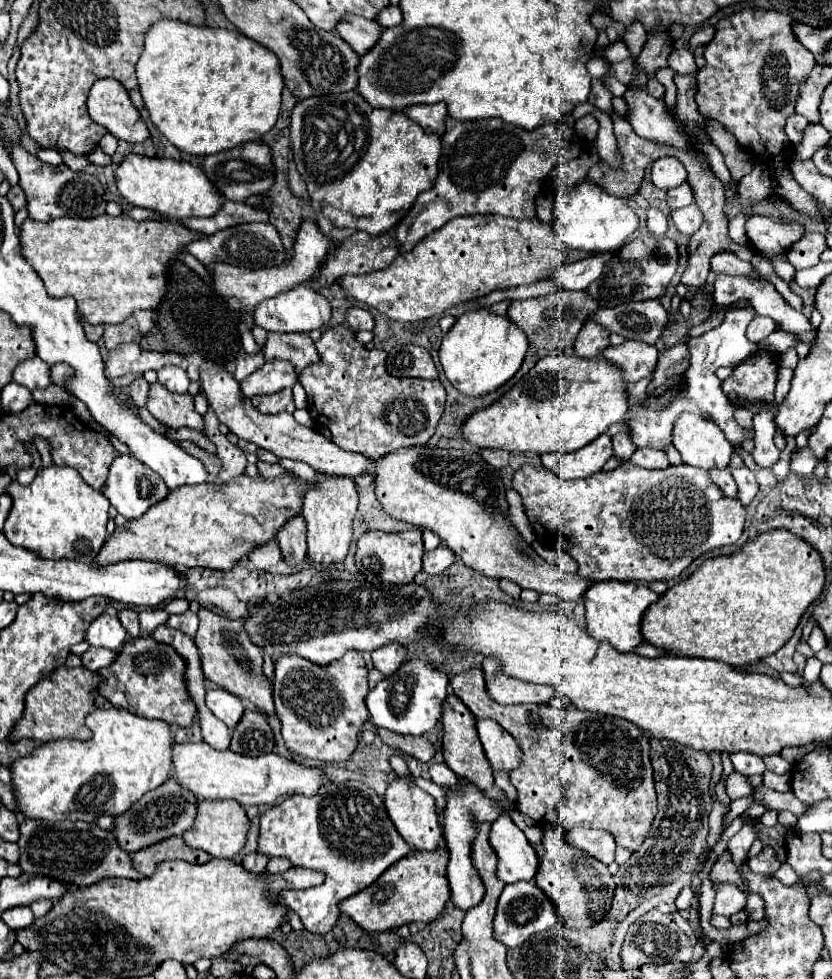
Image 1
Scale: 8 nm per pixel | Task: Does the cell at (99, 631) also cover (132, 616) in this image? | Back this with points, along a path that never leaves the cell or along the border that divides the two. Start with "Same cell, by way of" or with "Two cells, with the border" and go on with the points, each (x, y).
Two cells, with the border (117, 617), (119, 618), (119, 621), (121, 621), (121, 623), (123, 624), (123, 627), (127, 630), (129, 637)

